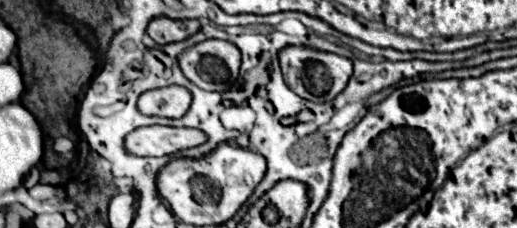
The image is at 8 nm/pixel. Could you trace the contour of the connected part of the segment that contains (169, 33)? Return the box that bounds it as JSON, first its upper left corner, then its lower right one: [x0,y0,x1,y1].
[146,17,200,45]

